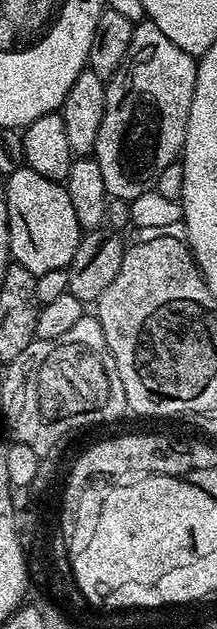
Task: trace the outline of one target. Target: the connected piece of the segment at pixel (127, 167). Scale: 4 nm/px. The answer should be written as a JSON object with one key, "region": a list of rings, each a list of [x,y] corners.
{"region":[[[147,19],[135,23],[128,54],[106,86],[104,122],[92,153],[100,166],[100,174],[104,174],[107,197],[114,199],[115,196],[118,200],[131,202],[145,192],[155,191],[160,174],[181,157],[197,73],[198,60],[180,50],[180,46],[176,46],[172,38],[167,38],[160,26]]]}

